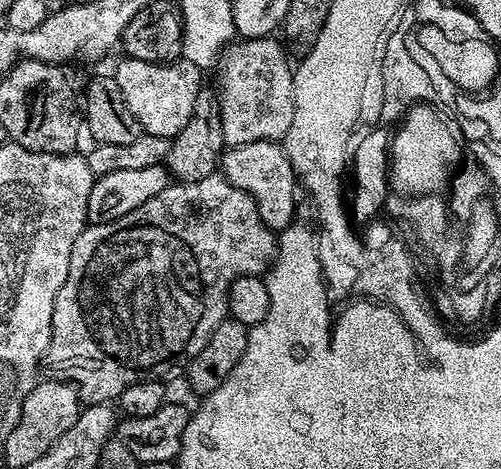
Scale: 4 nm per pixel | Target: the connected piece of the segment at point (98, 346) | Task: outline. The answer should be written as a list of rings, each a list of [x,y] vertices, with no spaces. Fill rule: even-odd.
[[[220,173],[190,183],[174,182],[167,189],[163,189],[159,197],[151,197],[143,201],[139,209],[131,209],[131,213],[115,221],[85,226],[71,249],[71,265],[67,269],[67,281],[63,281],[63,289],[59,289],[55,297],[51,341],[47,352],[50,360],[57,359],[53,363],[52,374],[74,384],[82,404],[85,405],[112,404],[120,400],[123,389],[144,379],[170,381],[169,379],[175,378],[176,375],[184,376],[189,362],[197,356],[199,349],[203,349],[203,345],[207,345],[211,333],[215,333],[218,325],[229,315],[231,285],[244,275],[264,276],[277,258],[277,241],[278,236],[263,221],[263,217],[259,217],[259,209],[253,198],[243,193],[241,189],[235,189],[235,185],[231,185],[231,181],[227,181]]]

